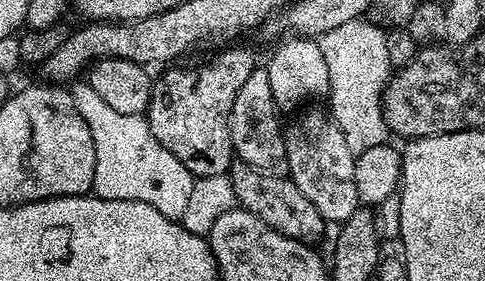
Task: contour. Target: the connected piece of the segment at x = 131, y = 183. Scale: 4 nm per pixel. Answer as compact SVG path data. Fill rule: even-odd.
M92 88L74 89L75 105L93 134L95 147L94 195L106 200L136 200L145 202L171 220L180 221L192 194L196 177L151 132L143 116L117 114L113 106L101 102Z

